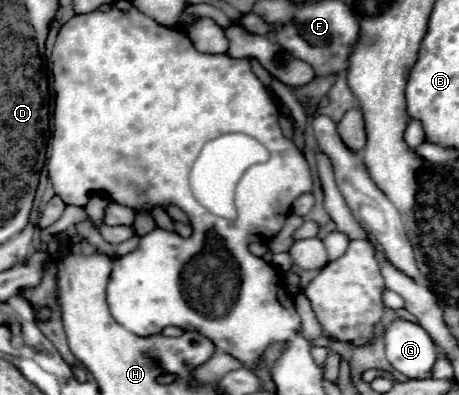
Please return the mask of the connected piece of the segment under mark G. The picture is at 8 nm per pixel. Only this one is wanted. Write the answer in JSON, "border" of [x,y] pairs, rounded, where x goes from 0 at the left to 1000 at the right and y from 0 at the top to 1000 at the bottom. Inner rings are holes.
{"border":[[[858,813],[841,838],[841,904],[889,959],[937,959],[954,909],[941,853],[902,818]]]}

